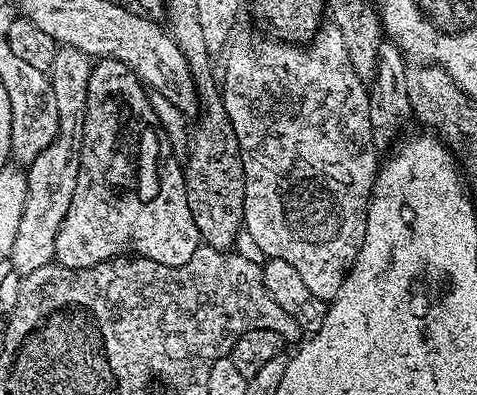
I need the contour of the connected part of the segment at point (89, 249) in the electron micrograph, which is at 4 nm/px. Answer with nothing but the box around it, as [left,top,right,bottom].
[54,59,200,269]

